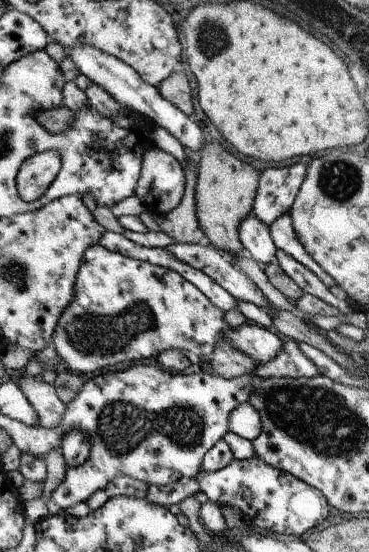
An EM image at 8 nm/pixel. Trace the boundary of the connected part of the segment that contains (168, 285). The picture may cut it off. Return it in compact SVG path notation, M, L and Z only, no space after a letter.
M97 243L82 253L73 300L58 317L50 342L63 363L90 375L121 361L156 357L163 350L191 351L205 357L211 355L219 339L225 339L256 364L272 360L282 342L277 332L251 321L230 328L223 312L178 273L110 252Z

